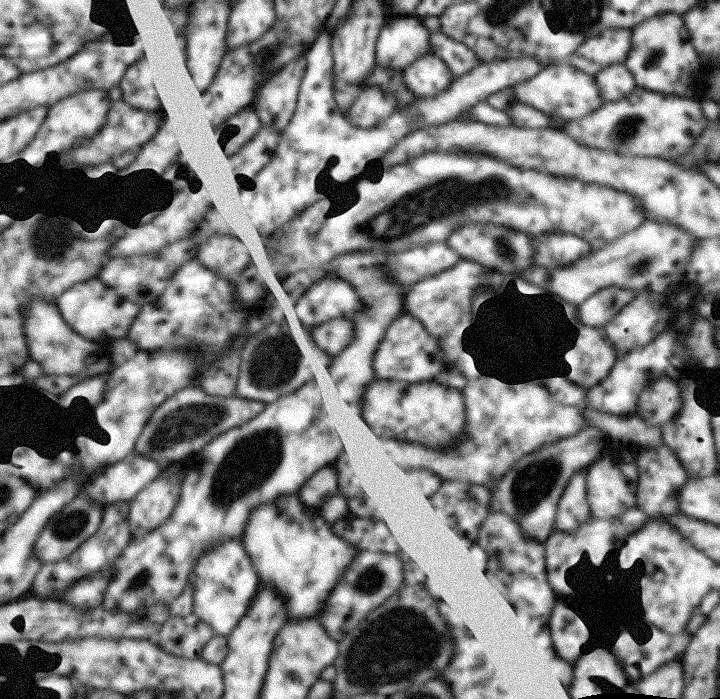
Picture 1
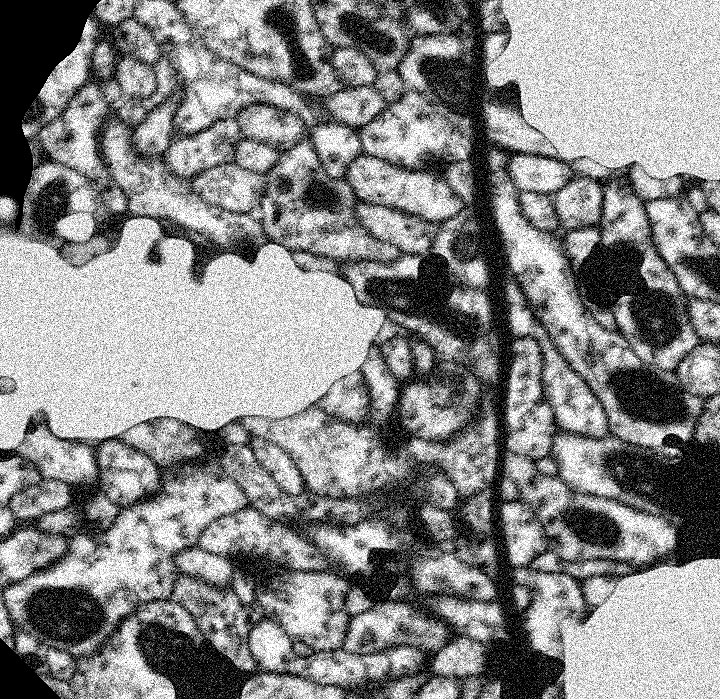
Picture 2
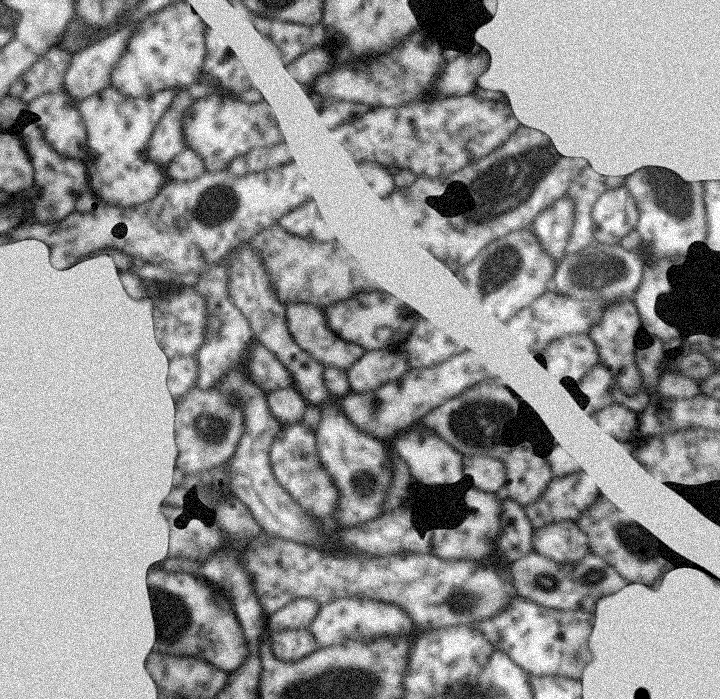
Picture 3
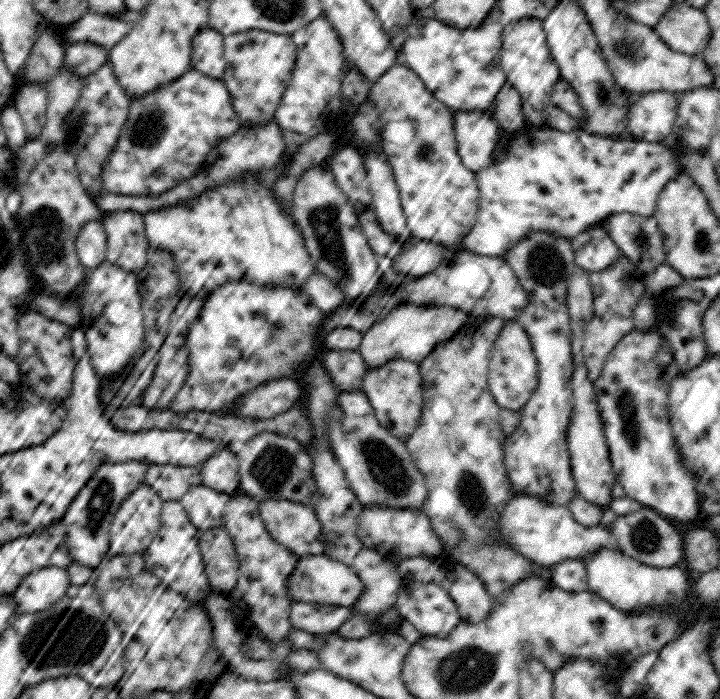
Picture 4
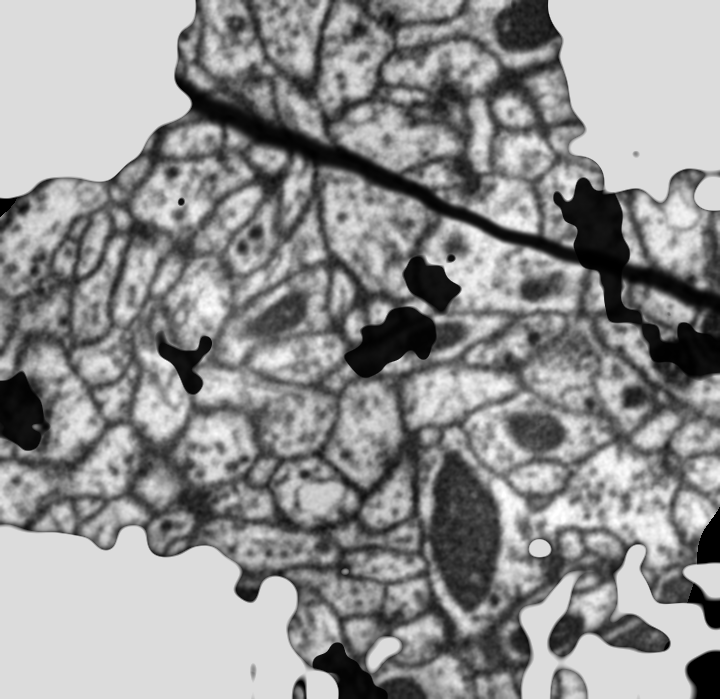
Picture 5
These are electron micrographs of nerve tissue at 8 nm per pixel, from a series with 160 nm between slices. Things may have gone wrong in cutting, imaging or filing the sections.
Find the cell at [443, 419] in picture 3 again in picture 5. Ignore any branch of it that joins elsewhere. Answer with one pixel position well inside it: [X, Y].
[251, 247]

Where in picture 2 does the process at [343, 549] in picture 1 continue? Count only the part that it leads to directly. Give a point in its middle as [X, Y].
[74, 603]

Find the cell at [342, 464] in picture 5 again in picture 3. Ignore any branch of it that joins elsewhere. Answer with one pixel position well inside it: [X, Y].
[307, 323]

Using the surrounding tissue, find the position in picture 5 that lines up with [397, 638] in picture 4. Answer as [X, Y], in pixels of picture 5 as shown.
[75, 314]

